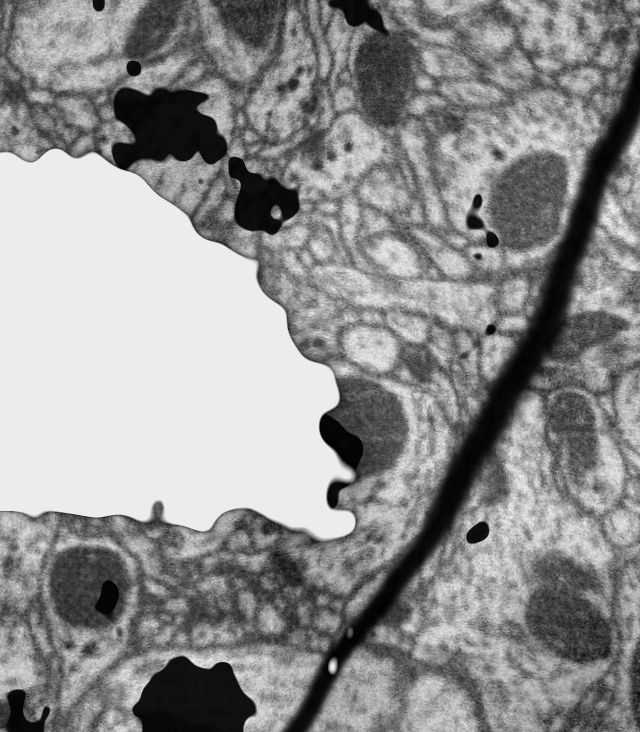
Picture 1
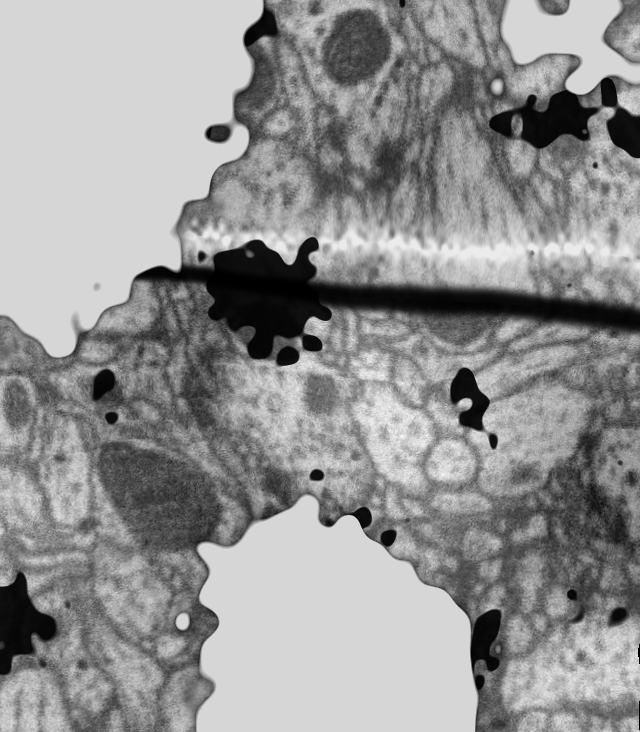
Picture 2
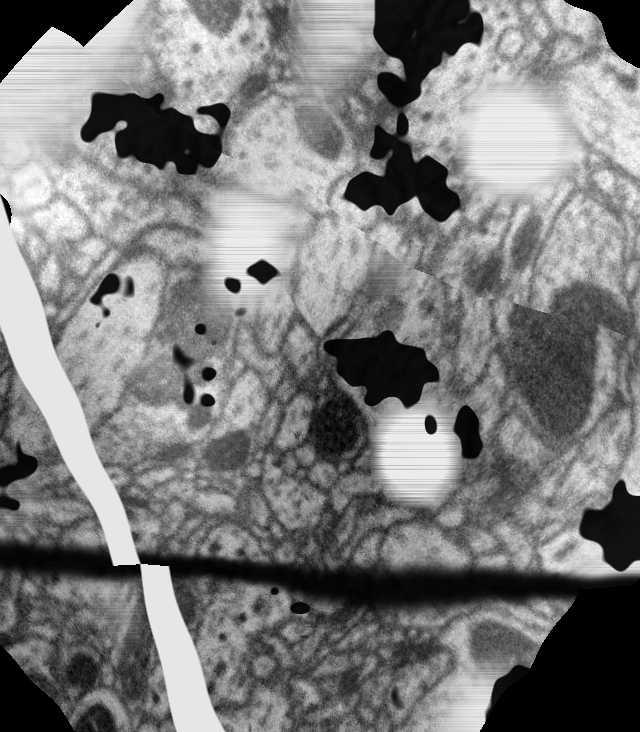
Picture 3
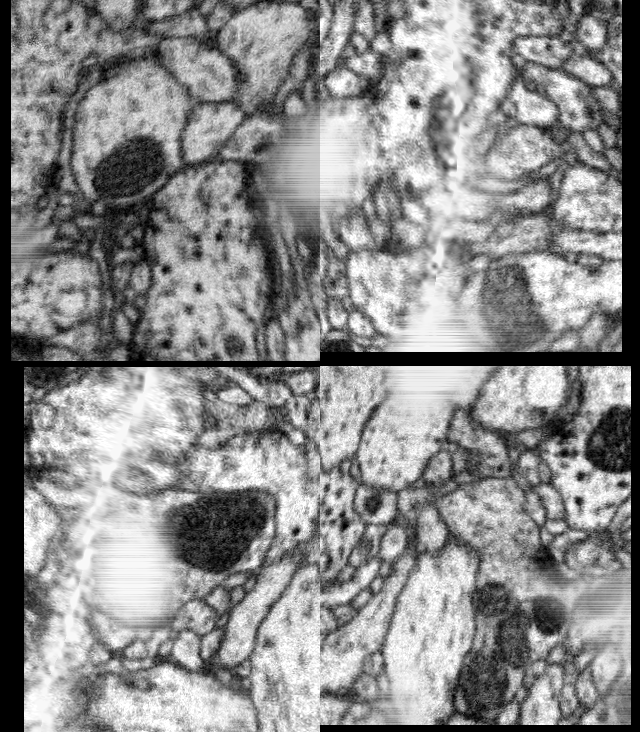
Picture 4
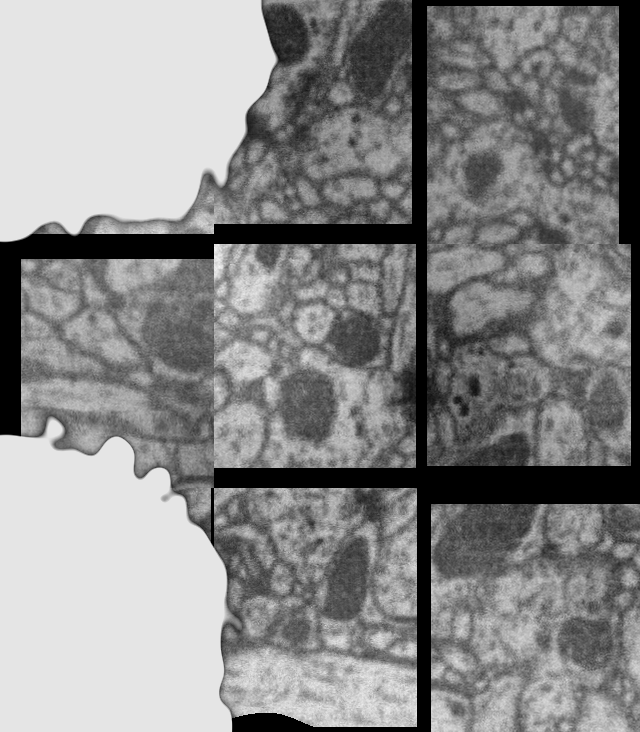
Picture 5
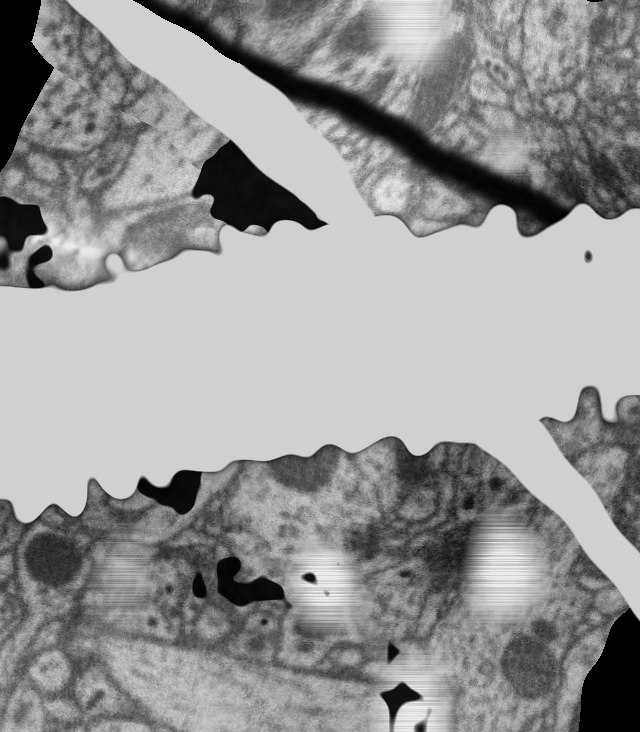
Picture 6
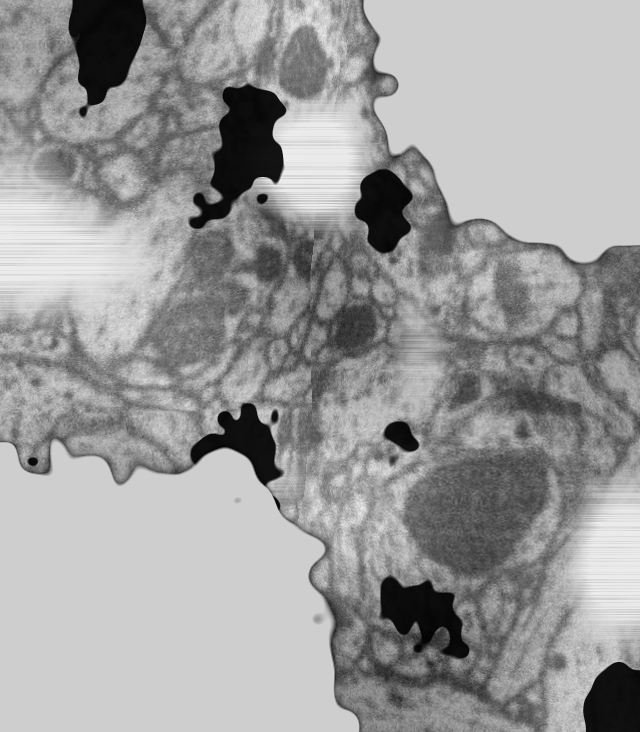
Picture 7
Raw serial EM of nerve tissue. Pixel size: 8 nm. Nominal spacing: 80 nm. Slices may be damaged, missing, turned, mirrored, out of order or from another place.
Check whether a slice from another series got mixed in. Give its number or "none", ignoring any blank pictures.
none

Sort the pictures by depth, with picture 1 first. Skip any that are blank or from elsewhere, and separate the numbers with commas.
1, 6, 5, 2, 3, 7, 4

